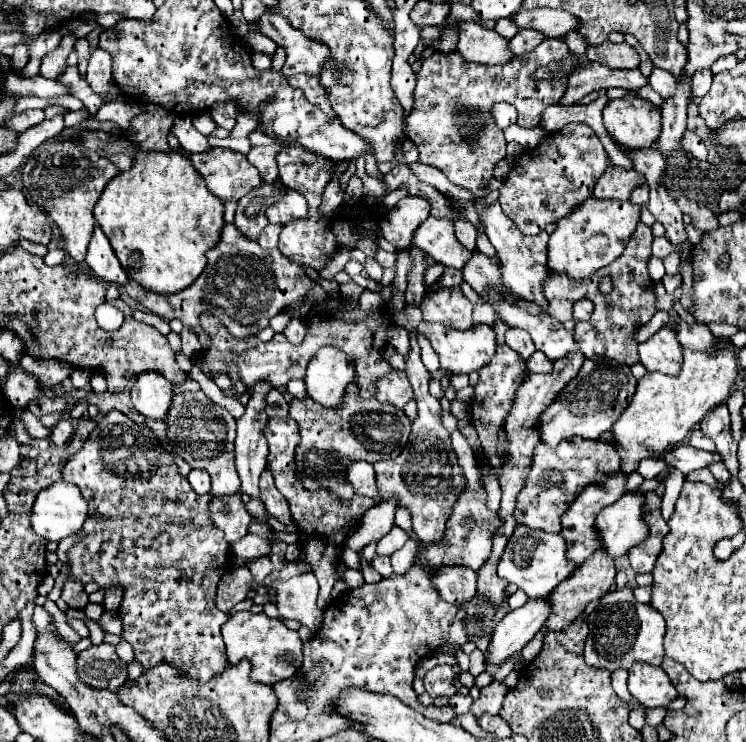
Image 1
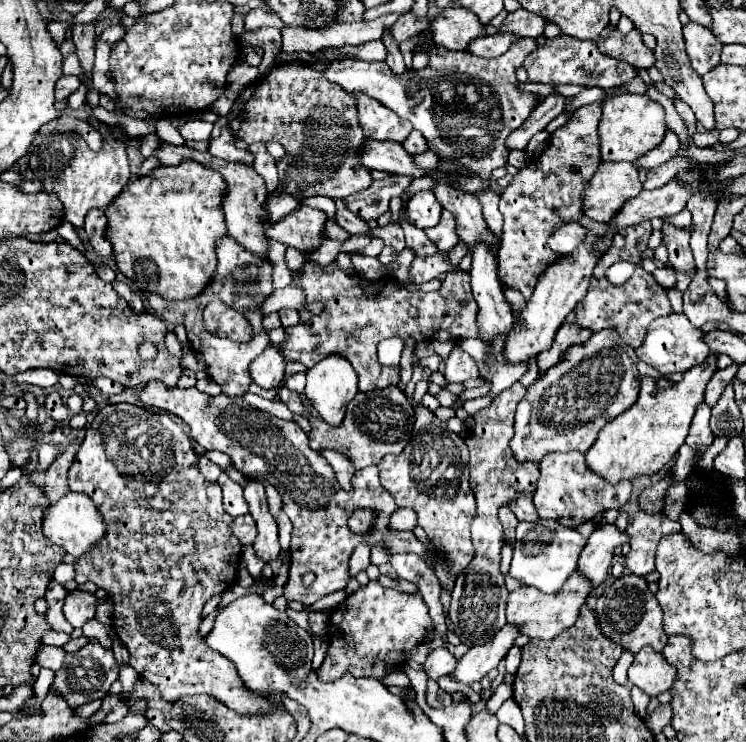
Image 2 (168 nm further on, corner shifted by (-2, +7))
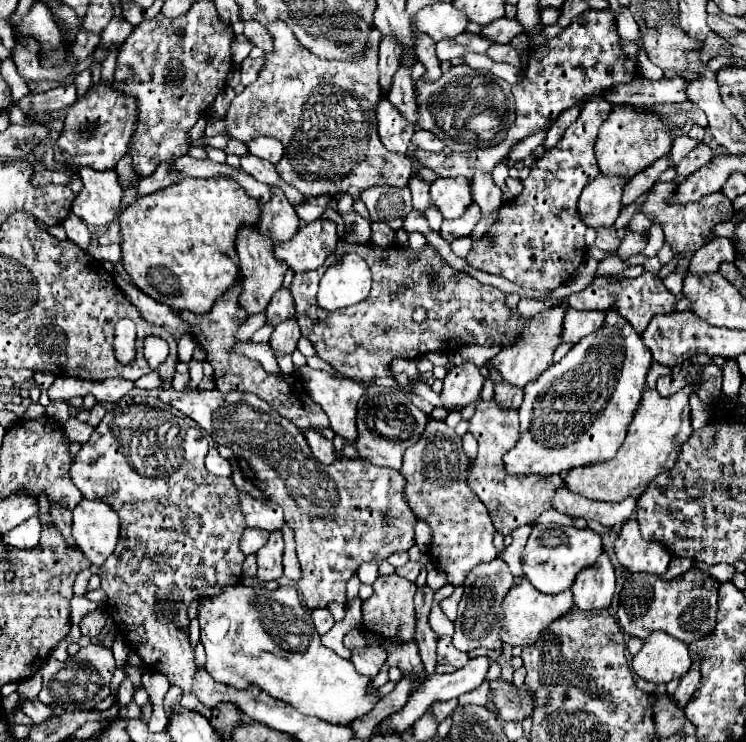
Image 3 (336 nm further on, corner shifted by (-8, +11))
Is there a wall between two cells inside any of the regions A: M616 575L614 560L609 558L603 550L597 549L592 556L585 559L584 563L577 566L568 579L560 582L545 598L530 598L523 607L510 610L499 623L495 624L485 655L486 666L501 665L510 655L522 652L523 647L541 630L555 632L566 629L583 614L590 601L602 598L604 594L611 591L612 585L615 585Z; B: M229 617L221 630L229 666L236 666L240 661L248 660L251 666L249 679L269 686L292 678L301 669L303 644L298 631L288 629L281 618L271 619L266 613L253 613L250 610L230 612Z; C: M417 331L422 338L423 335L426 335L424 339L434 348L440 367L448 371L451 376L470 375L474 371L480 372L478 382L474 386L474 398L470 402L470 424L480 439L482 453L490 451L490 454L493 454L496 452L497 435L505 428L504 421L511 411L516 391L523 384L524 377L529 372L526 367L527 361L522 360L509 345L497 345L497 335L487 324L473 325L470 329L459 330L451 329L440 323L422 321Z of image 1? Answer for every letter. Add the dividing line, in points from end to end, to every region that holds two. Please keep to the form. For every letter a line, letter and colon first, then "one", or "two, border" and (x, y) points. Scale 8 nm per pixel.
A: two, border (545, 597), (550, 609), (545, 619), (544, 629)
B: one
C: two, border (497, 345), (490, 361), (480, 371)

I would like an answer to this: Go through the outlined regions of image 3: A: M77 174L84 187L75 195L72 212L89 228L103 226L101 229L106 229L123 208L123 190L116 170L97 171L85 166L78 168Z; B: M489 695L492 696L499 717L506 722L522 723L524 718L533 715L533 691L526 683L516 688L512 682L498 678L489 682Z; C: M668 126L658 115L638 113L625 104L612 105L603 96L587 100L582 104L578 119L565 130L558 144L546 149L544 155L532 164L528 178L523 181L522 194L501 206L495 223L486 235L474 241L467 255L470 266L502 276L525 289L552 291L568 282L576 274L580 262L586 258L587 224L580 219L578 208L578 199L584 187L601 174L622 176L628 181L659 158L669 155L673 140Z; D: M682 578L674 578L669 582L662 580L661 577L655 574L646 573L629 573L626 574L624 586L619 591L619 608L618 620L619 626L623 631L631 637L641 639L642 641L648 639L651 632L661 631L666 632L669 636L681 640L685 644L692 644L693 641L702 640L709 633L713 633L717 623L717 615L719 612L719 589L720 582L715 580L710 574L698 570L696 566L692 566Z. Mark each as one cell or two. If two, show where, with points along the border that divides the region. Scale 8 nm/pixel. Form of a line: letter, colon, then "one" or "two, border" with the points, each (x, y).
A: one
B: one
C: two, border (614, 105), (599, 127), (593, 146), (596, 165), (601, 173)
D: one

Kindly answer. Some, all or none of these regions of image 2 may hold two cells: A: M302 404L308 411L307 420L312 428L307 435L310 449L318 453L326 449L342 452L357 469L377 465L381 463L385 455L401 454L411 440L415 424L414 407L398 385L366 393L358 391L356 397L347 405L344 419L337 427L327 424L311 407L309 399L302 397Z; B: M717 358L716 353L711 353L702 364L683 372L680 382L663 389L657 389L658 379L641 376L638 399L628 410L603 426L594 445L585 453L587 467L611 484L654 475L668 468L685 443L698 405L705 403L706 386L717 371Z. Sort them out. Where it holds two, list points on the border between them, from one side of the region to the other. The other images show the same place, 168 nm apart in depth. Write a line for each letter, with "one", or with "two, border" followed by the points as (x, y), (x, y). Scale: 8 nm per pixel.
A: one
B: one

